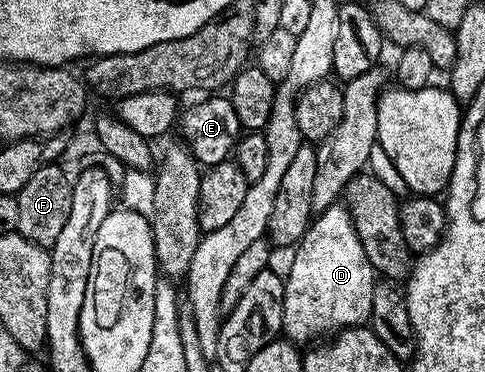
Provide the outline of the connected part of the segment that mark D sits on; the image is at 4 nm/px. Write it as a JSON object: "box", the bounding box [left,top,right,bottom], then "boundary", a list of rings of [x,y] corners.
{"box":[283,203,378,346],"boundary":[[[334,203],[324,212],[319,213],[309,223],[303,238],[295,245],[293,252],[296,253],[292,256],[292,265],[289,266],[288,272],[286,271],[284,281],[283,335],[291,343],[308,346],[329,334],[335,334],[345,328],[364,326],[371,321],[378,273],[370,266],[366,258],[366,250],[362,250],[362,242],[356,233],[356,221],[352,219],[351,212],[343,203]]]}

